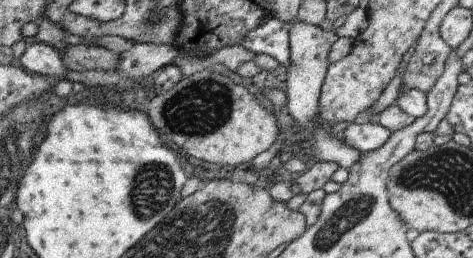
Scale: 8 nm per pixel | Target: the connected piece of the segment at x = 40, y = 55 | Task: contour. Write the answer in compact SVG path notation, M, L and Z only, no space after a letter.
M45 43L26 44L16 63L31 74L49 75L58 80L67 79L65 73L69 71L63 65L58 51Z

